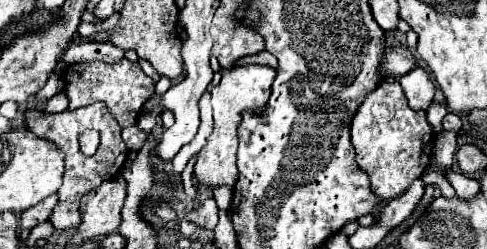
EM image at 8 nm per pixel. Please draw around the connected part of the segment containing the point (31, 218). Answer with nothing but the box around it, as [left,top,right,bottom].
[20,194,56,230]

